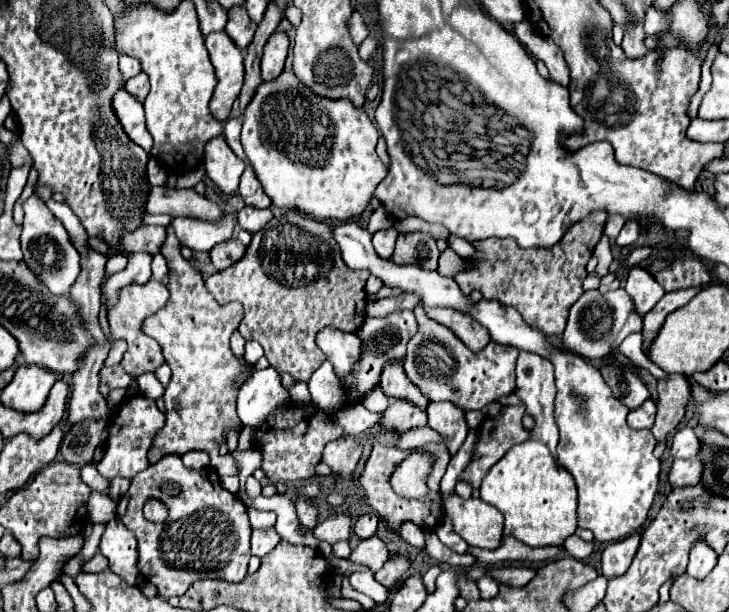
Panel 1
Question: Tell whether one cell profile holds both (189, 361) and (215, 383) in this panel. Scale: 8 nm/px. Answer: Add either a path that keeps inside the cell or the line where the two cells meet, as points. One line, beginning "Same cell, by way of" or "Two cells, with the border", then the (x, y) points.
Same cell, by way of (202, 369)

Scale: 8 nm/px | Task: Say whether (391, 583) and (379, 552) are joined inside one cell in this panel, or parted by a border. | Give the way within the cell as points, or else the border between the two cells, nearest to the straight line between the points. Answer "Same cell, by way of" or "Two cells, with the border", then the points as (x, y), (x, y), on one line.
Two cells, with the border (374, 572), (382, 569), (389, 560), (389, 557), (394, 556), (394, 554)

